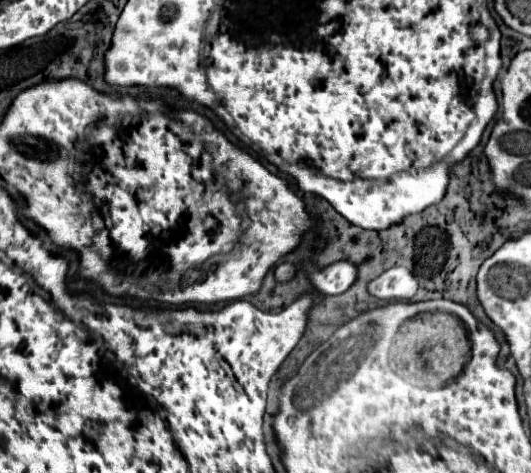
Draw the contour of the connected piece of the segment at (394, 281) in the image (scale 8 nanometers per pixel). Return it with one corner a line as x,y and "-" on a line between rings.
392,267
370,281
368,291
384,301
408,301
418,291
418,281
406,267

